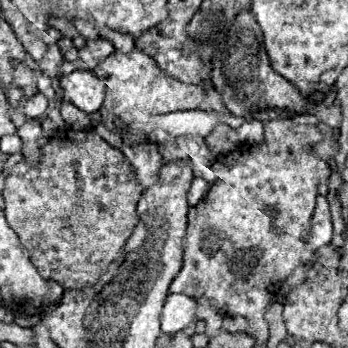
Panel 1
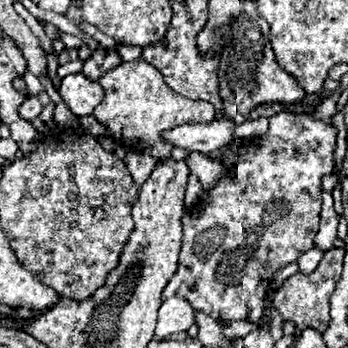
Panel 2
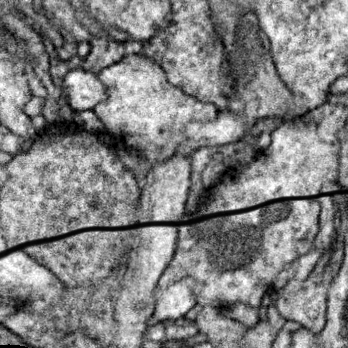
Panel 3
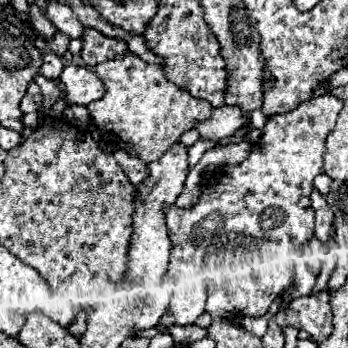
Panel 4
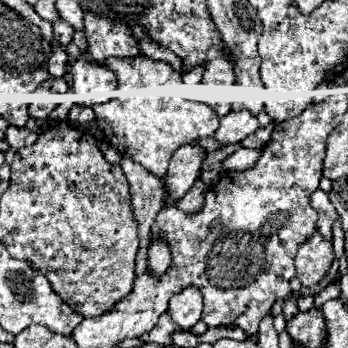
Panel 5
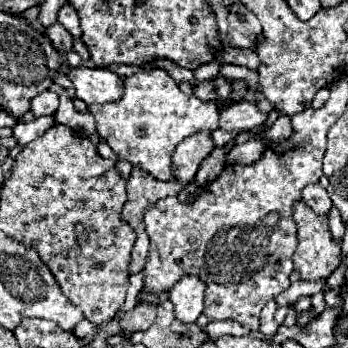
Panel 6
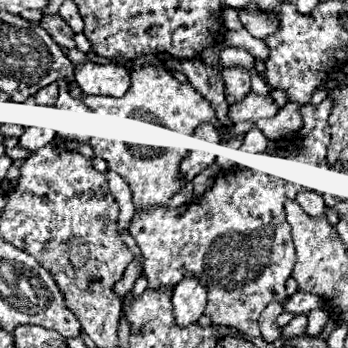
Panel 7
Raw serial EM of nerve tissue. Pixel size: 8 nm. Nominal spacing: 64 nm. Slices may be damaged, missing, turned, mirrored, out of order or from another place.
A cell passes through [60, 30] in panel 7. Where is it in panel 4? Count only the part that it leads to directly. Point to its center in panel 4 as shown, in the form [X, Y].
[60, 45]

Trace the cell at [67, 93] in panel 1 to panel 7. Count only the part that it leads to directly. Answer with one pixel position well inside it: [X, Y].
[106, 81]

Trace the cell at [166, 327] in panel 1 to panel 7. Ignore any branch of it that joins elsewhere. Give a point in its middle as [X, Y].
[189, 298]

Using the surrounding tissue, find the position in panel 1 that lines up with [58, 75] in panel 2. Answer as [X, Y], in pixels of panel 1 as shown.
[64, 71]

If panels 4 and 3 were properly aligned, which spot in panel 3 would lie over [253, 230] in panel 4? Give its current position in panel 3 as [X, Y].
[256, 222]

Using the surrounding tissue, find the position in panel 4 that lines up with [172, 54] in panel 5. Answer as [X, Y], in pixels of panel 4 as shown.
[167, 61]

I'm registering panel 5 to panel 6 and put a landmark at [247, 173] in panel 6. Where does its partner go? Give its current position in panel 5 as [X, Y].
[247, 177]

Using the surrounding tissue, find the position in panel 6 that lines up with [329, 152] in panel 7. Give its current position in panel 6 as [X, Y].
[328, 162]

